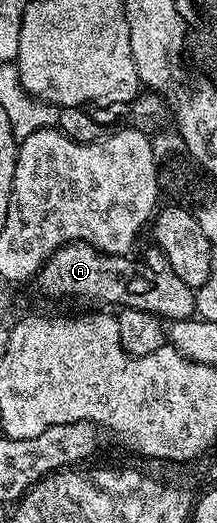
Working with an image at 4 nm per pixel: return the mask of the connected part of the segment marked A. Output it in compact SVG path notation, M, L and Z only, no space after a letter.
M68 241L42 264L36 284L38 284L39 291L46 297L79 297L82 301L99 301L102 304L99 306L102 307L114 305L113 307L143 309L156 314L157 317L163 318L167 322L191 320L195 316L195 289L188 287L188 283L184 283L184 279L180 279L180 275L176 275L176 271L172 271L172 263L168 263L164 254L155 252L153 256L154 269L142 261L137 261L134 255L105 253L89 245L87 241Z

